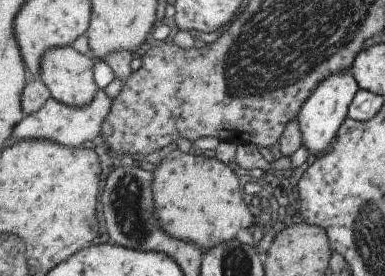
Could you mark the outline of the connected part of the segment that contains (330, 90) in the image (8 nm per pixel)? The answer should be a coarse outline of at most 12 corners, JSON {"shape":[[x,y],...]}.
{"shape":[[349,69],[323,78],[297,111],[300,146],[321,156],[358,86]]}

